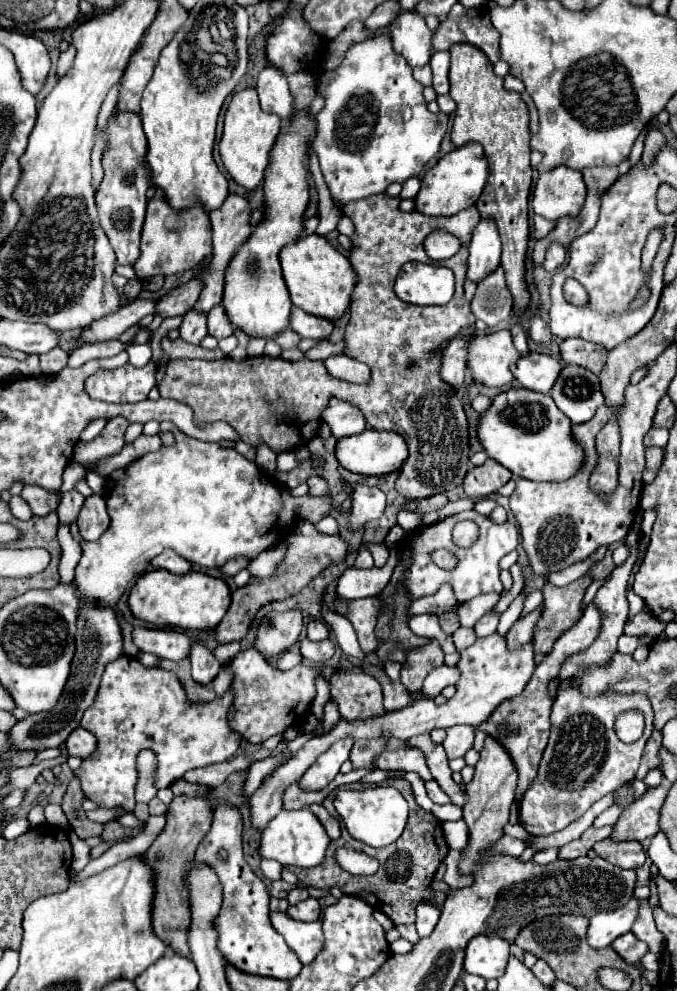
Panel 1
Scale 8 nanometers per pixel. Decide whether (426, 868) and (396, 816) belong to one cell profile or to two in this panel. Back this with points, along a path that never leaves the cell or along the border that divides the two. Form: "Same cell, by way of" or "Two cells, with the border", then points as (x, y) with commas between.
Two cells, with the border (344, 825), (354, 839), (375, 848), (385, 847), (402, 835), (409, 815), (408, 802), (395, 787), (379, 786)

